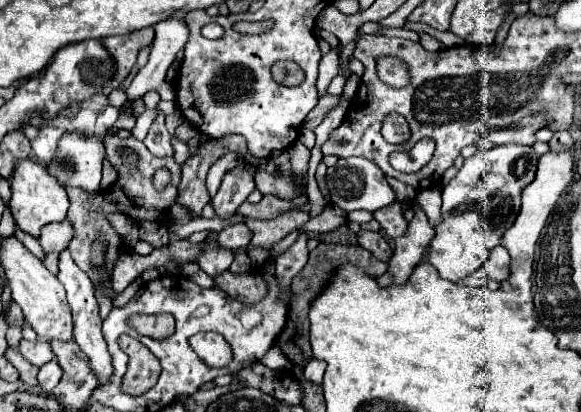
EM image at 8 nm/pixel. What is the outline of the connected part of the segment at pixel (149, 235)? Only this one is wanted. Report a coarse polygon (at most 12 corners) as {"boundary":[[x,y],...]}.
{"boundary":[[141,222],[139,236],[153,248],[169,244],[167,228]]}

